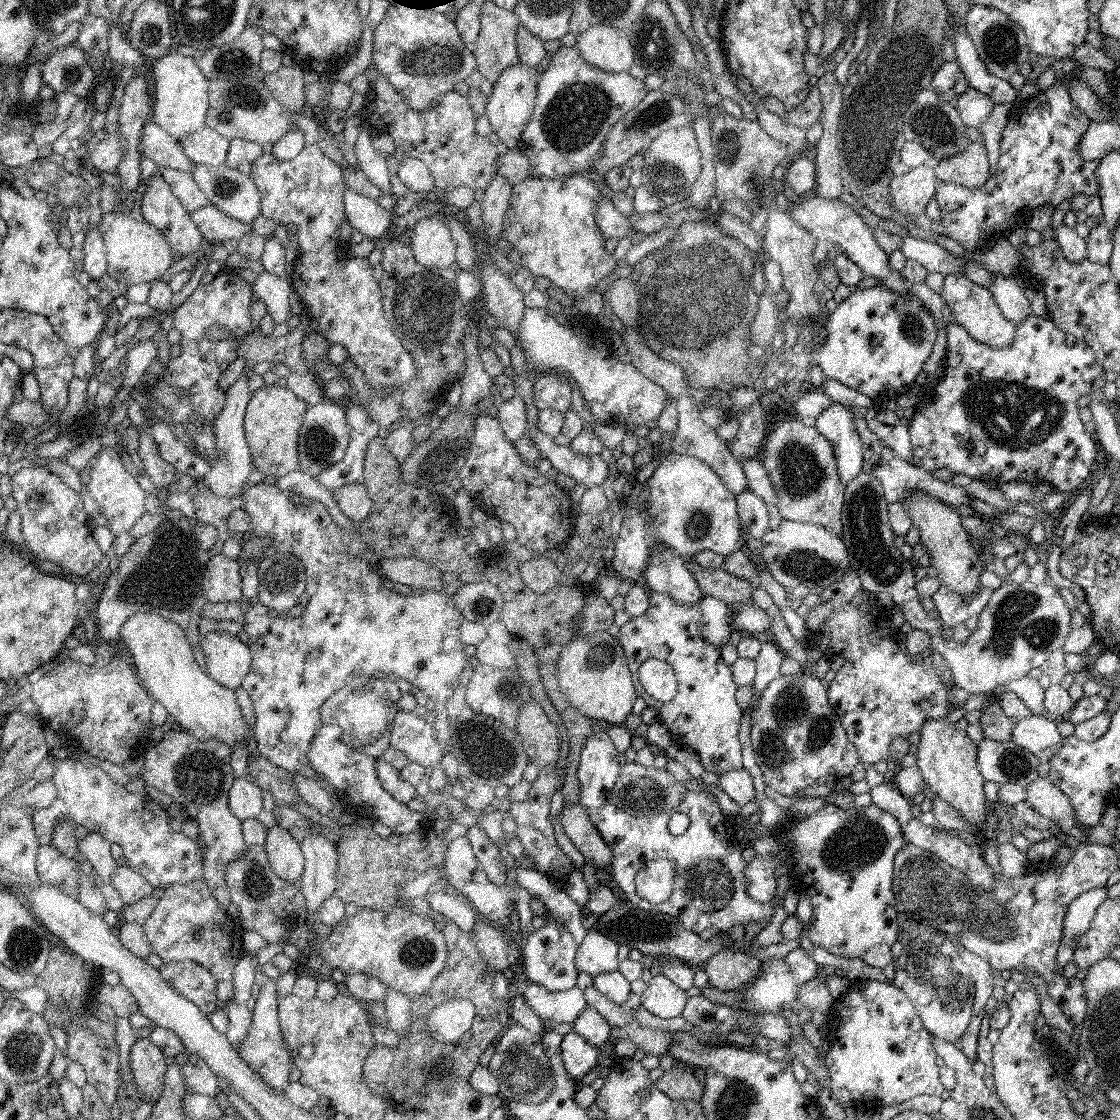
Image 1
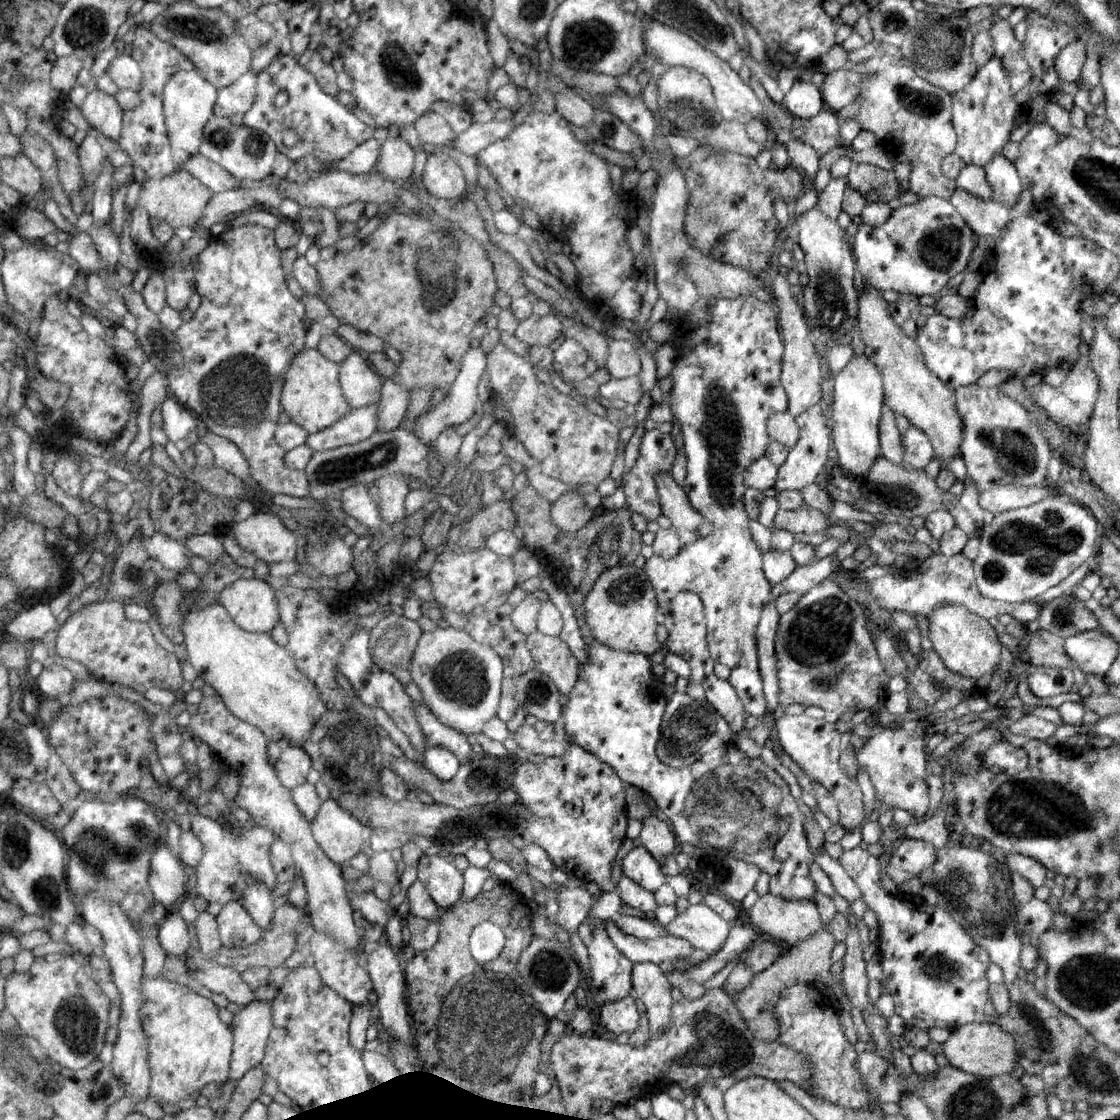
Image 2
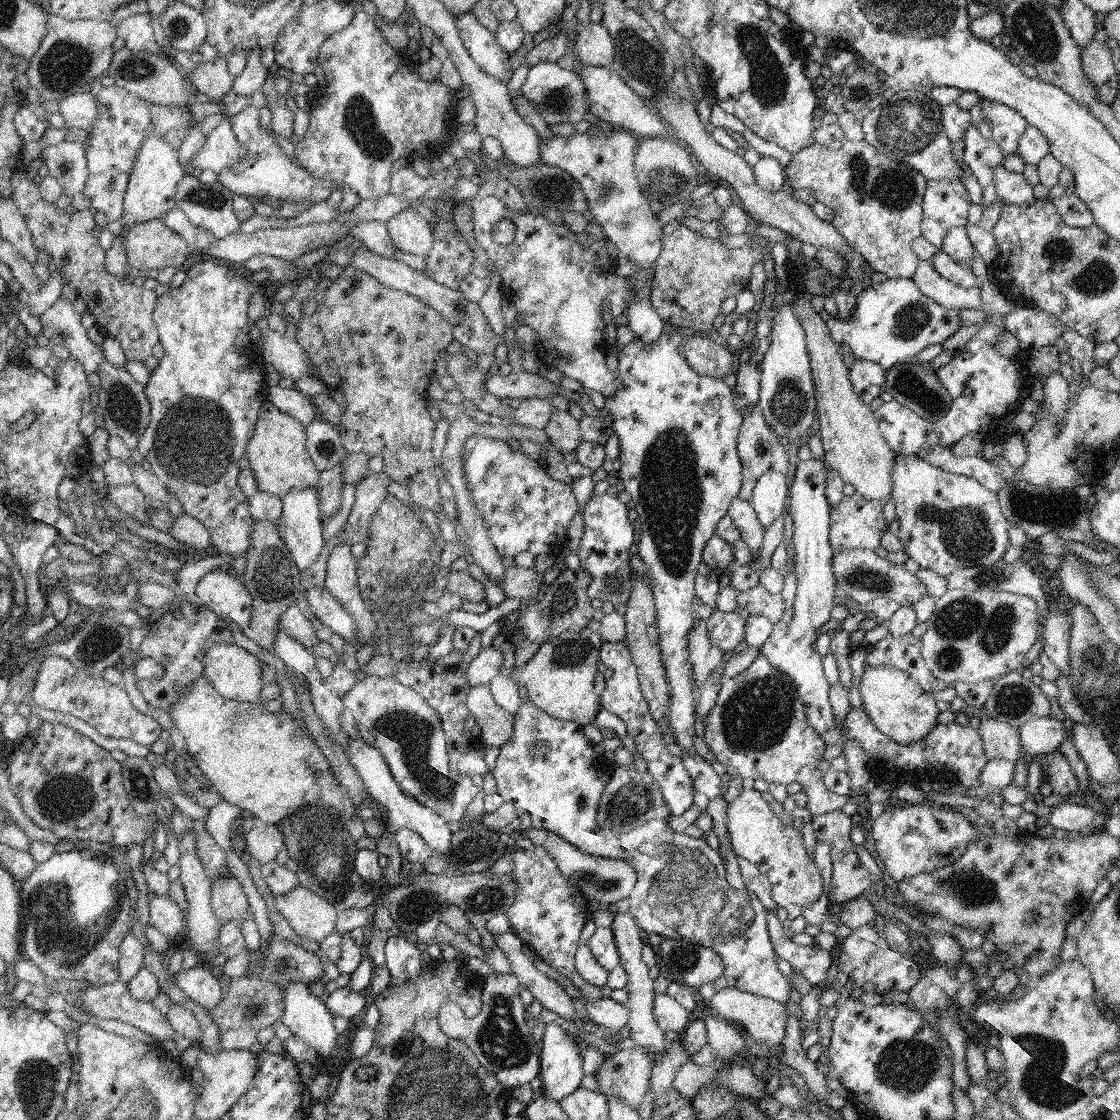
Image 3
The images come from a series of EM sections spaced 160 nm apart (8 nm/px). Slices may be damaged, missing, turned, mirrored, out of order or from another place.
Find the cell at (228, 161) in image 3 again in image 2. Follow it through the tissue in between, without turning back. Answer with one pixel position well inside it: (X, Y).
(238, 99)

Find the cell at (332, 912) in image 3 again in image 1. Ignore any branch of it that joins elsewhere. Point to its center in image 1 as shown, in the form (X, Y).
(284, 853)

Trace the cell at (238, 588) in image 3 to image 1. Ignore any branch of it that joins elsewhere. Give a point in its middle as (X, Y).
(221, 584)

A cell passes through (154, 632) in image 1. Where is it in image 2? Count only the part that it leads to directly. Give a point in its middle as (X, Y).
(258, 681)

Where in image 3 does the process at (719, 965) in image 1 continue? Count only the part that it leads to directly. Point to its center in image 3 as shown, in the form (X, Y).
(765, 1021)

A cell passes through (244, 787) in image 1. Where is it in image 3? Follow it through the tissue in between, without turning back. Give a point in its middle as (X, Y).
(265, 842)

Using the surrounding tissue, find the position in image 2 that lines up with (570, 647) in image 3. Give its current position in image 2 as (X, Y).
(621, 583)

